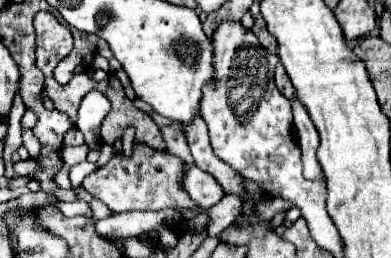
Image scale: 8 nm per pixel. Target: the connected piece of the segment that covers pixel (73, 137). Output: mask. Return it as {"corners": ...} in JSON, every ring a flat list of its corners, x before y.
{"corners":[[75,127,70,128,64,136,64,146,79,146,84,144,83,134]]}

